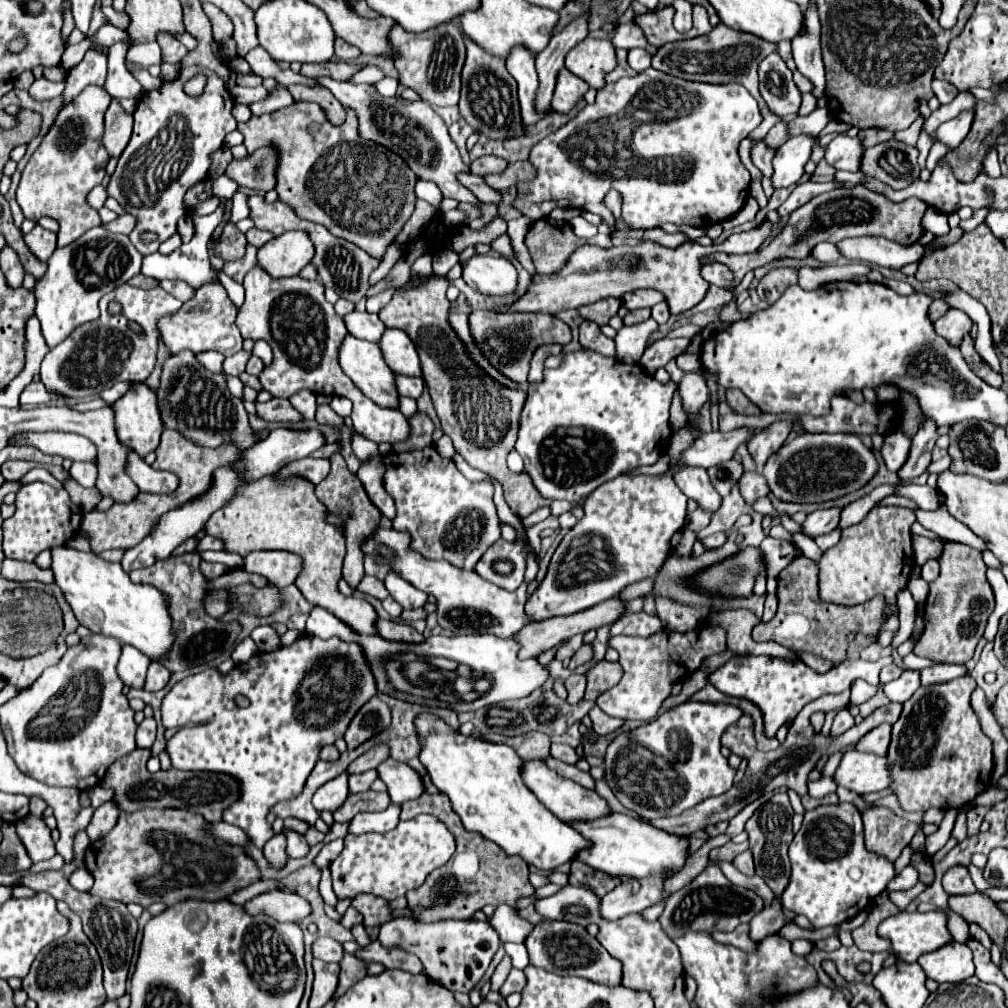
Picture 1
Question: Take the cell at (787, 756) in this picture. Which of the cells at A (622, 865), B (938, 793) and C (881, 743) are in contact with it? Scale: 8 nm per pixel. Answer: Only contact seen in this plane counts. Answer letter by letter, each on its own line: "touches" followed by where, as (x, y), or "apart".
A: touches (665, 831)
B: touches (900, 714)
C: touches (874, 727)

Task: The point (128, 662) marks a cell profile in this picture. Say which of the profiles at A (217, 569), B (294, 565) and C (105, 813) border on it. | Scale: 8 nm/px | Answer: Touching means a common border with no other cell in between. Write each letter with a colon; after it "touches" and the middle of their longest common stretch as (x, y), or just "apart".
A: apart
B: apart
C: apart

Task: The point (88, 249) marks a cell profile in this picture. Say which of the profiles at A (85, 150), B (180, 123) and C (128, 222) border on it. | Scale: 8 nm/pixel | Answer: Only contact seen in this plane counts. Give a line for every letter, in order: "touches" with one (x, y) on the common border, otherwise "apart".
A: touches (80, 236)
B: touches (134, 246)
C: touches (114, 232)

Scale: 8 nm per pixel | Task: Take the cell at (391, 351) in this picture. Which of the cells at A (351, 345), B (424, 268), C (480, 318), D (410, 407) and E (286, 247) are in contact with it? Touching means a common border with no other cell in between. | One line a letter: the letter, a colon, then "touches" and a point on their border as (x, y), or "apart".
A: touches (384, 359)
B: apart
C: apart
D: apart
E: apart

